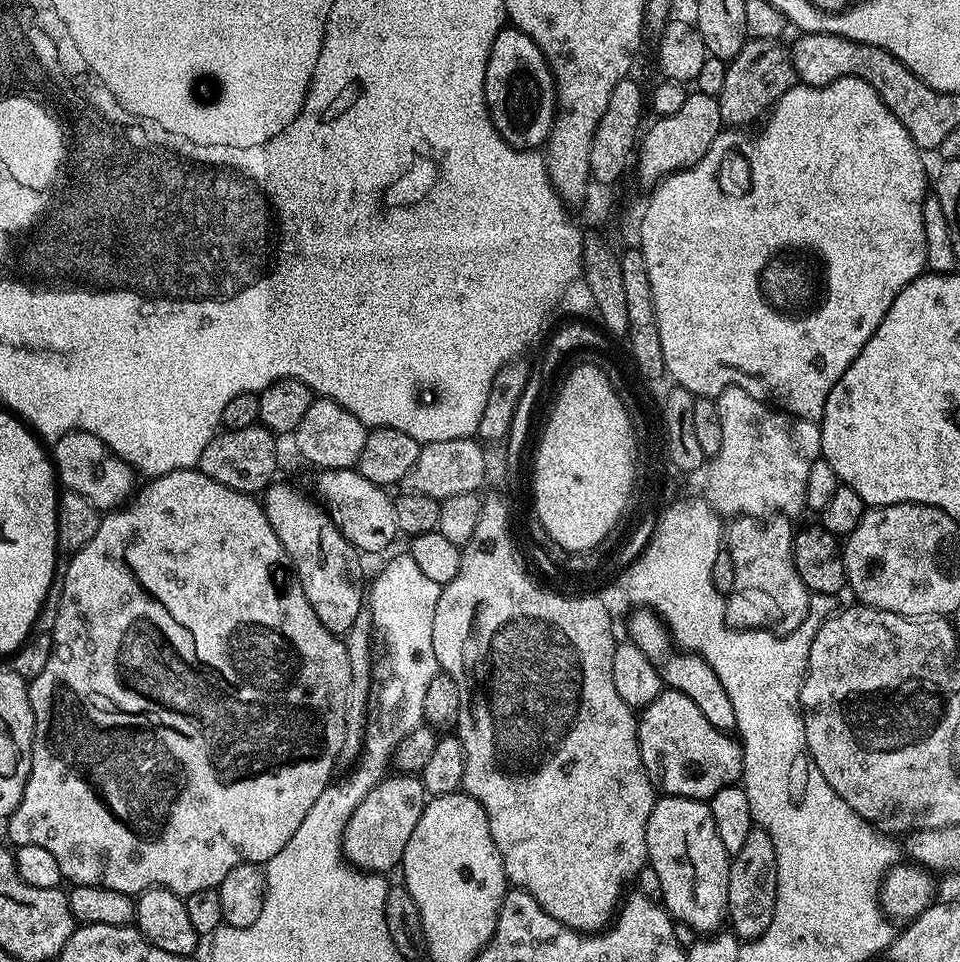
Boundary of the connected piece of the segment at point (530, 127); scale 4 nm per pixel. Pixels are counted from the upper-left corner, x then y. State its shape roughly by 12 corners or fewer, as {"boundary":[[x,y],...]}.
{"boundary":[[501,28],[484,79],[488,117],[536,150],[558,111],[542,50]]}

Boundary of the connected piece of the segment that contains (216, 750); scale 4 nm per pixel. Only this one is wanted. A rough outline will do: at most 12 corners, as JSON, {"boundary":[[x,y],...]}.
{"boundary":[[263,503],[71,553],[7,817],[73,885],[267,865],[350,663]]}

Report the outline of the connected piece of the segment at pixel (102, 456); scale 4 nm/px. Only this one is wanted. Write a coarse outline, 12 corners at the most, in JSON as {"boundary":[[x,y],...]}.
{"boundary":[[94,432],[55,441],[59,483],[101,510],[133,495],[133,469]]}

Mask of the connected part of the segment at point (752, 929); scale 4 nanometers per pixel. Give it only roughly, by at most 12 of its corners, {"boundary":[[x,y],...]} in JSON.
{"boundary":[[754,826],[731,857],[726,920],[741,941],[774,918],[778,858]]}

